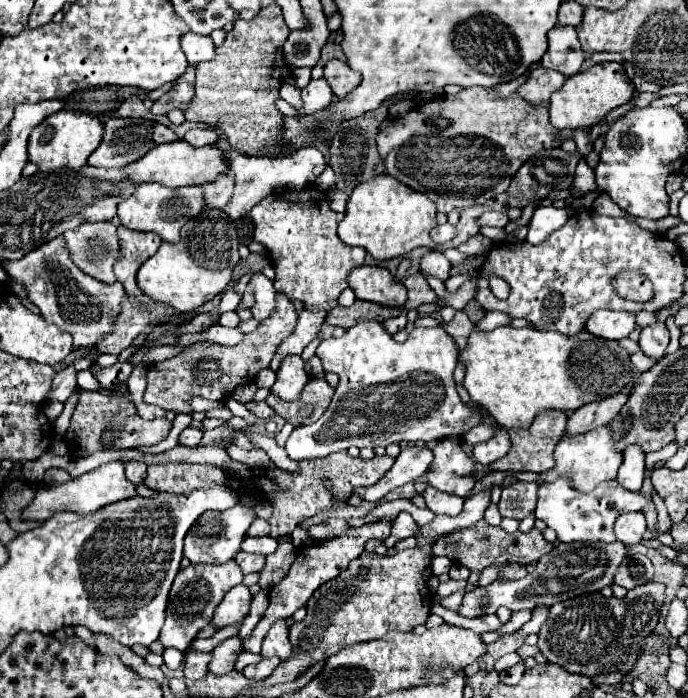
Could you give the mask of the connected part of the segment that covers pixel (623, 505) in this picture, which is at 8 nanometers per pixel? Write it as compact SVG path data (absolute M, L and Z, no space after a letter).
M559 479L553 483L543 483L537 491L537 509L535 517L543 519L547 527L557 531L557 539L563 543L571 541L615 541L613 523L619 515L641 511L645 505L645 497L641 493L631 493L623 489L617 481L605 481L599 489L591 493L579 493L567 485L567 481Z

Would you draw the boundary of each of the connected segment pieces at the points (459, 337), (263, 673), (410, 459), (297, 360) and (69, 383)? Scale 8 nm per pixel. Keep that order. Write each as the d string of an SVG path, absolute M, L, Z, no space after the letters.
M458 310L453 321L449 323L443 323L443 329L455 339L455 343L463 349L467 345L467 337L469 333L475 329L475 325L469 321L469 317L464 310Z
M277 657L263 659L263 661L257 663L257 665L247 665L247 667L243 669L243 675L245 675L247 679L265 679L265 677L269 677L269 675L273 673L273 669L275 669L279 663L281 663L281 661L279 661Z
M407 445L401 449L393 467L381 477L379 483L359 489L361 497L375 497L375 503L383 499L395 487L415 483L431 465L433 451L425 445Z
M289 355L287 359L283 359L277 371L277 381L271 387L271 393L283 401L297 401L301 397L305 383L309 381L303 363L305 361L299 355Z
M65 367L63 371L59 371L59 373L53 377L51 391L49 391L47 399L51 399L51 401L59 401L59 403L65 403L67 397L73 393L75 385L77 385L77 373L75 373L71 367Z

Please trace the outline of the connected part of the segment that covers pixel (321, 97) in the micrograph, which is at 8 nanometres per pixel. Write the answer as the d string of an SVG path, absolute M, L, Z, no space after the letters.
M323 77L317 79L317 81L311 81L307 87L301 89L303 107L297 109L297 115L305 117L305 115L321 111L321 109L325 109L333 101L333 97L335 95L331 93L331 87L327 85L327 81Z

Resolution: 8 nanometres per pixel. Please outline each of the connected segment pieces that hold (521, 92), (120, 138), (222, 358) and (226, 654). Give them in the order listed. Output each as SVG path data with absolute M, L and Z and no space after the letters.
M537 67L531 71L527 83L517 89L517 95L531 105L547 105L551 93L563 87L563 81L565 77L561 73Z
M107 119L103 141L91 153L87 163L93 167L123 167L123 165L129 165L129 163L137 161L139 157L143 157L143 153L151 151L155 145L171 143L171 141L177 141L177 135L161 123L153 123L153 121L145 121L145 119Z
M277 295L277 311L273 313L273 317L265 319L253 333L247 333L239 345L223 347L209 343L193 343L183 353L167 361L149 365L145 403L155 403L161 409L173 413L193 413L189 401L197 395L211 401L229 399L237 385L251 383L261 369L269 367L279 343L293 333L295 323L295 305L287 297Z
M237 635L225 639L223 643L219 643L213 649L213 659L211 659L209 671L215 673L215 675L231 673L235 669L235 661L237 661L237 655L241 651L243 651L243 641Z

